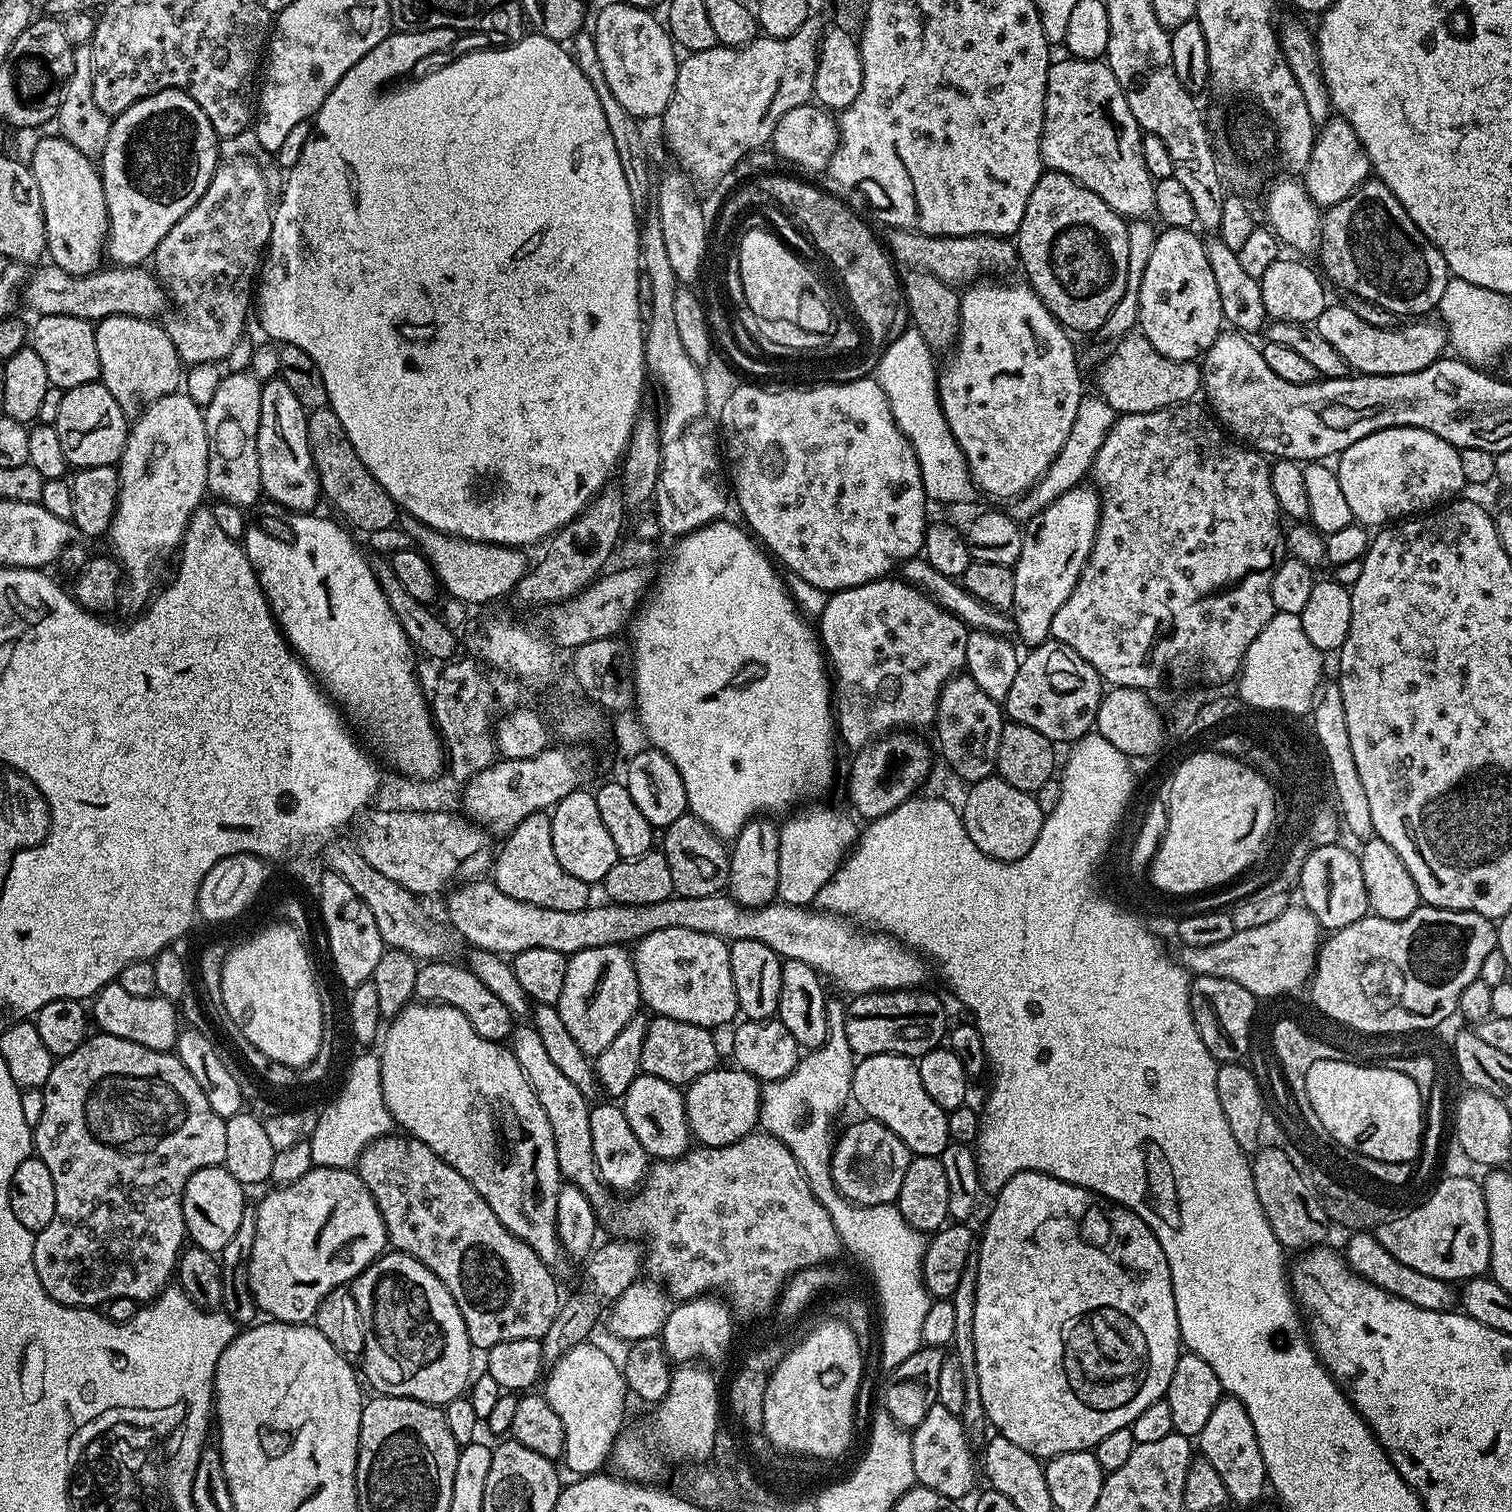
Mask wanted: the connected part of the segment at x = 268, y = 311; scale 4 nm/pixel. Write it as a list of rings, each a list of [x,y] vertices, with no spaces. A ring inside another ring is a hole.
[[[425,28],[425,29],[424,29],[424,31],[422,31],[422,32],[397,32],[397,31],[393,31],[393,32],[392,32],[392,33],[391,33],[391,34],[390,34],[390,35],[389,35],[389,36],[388,36],[388,37],[387,37],[387,38],[385,38],[385,40],[383,40],[383,41],[382,41],[382,42],[378,42],[378,46],[374,46],[374,50],[370,50],[370,51],[369,51],[369,52],[367,52],[367,54],[366,54],[366,55],[364,55],[364,56],[363,56],[363,57],[362,57],[362,58],[361,58],[361,59],[360,59],[360,61],[358,61],[358,63],[356,63],[356,64],[355,64],[355,65],[354,65],[354,67],[352,67],[352,68],[351,68],[351,69],[350,69],[350,70],[346,70],[346,74],[345,74],[345,75],[344,75],[344,77],[342,77],[342,78],[341,78],[341,80],[340,80],[340,81],[339,81],[339,82],[338,82],[338,86],[334,86],[334,90],[330,90],[330,94],[329,94],[329,95],[328,95],[328,97],[327,97],[327,98],[326,98],[326,102],[322,102],[322,106],[321,106],[321,107],[320,107],[320,108],[319,108],[319,110],[317,110],[317,111],[316,111],[316,115],[315,115],[315,117],[314,117],[314,119],[313,119],[313,120],[312,120],[312,121],[311,121],[311,126],[312,126],[312,132],[311,132],[311,134],[309,134],[309,136],[308,136],[308,137],[307,137],[307,138],[306,138],[306,146],[305,146],[305,147],[304,147],[304,149],[303,149],[303,150],[302,150],[302,154],[298,154],[298,162],[294,162],[294,166],[293,166],[293,167],[292,167],[292,168],[289,168],[289,169],[287,169],[287,172],[286,172],[286,175],[285,175],[285,176],[288,176],[288,177],[286,177],[286,178],[285,178],[285,180],[284,180],[284,193],[282,193],[282,194],[281,194],[281,196],[278,196],[278,203],[277,203],[277,204],[276,204],[276,205],[275,205],[275,208],[274,208],[274,211],[273,211],[273,213],[272,213],[272,236],[271,236],[271,238],[270,238],[270,239],[269,239],[269,240],[268,240],[268,247],[267,247],[267,249],[266,249],[266,255],[265,255],[265,256],[264,256],[264,257],[263,257],[263,260],[262,260],[262,267],[261,267],[261,268],[260,268],[260,269],[259,269],[259,272],[258,272],[258,308],[259,308],[259,304],[260,304],[260,328],[261,328],[261,330],[262,330],[262,331],[264,331],[264,332],[265,332],[265,334],[266,334],[266,335],[268,335],[268,336],[265,336],[265,337],[267,337],[267,339],[268,339],[268,340],[269,340],[269,341],[272,341],[272,342],[279,342],[279,343],[280,343],[280,344],[281,344],[281,345],[286,345],[286,344],[293,344],[293,345],[294,345],[294,346],[298,346],[298,350],[306,350],[306,354],[310,354],[310,358],[311,358],[311,359],[312,359],[312,361],[313,361],[313,362],[314,362],[314,366],[318,366],[318,370],[319,370],[319,371],[320,371],[320,373],[321,373],[321,374],[322,374],[322,382],[326,382],[326,394],[327,394],[327,395],[328,395],[328,407],[329,407],[329,408],[332,408],[332,409],[333,409],[333,410],[334,410],[334,414],[338,414],[338,422],[342,422],[342,430],[346,430],[346,438],[350,438],[350,446],[354,446],[354,450],[355,450],[355,451],[356,451],[356,453],[357,453],[357,454],[358,454],[358,458],[362,458],[362,466],[366,466],[366,470],[370,470],[370,474],[374,474],[374,478],[378,478],[378,482],[382,482],[382,490],[386,490],[386,494],[390,494],[390,498],[391,498],[391,499],[392,499],[392,500],[393,500],[393,501],[394,501],[394,503],[396,503],[396,506],[397,506],[397,509],[399,509],[399,511],[400,511],[400,512],[401,512],[401,513],[404,513],[404,514],[405,514],[405,513],[408,513],[408,514],[410,514],[410,515],[412,515],[412,516],[413,516],[413,517],[414,517],[414,518],[416,518],[416,519],[417,519],[417,520],[419,520],[419,521],[420,521],[420,522],[422,522],[422,523],[424,523],[424,524],[425,524],[425,525],[426,525],[426,526],[428,526],[428,527],[432,527],[432,528],[433,528],[433,530],[434,530],[434,531],[442,531],[442,532],[444,532],[444,533],[446,533],[446,534],[447,534],[447,535],[452,535],[452,536],[460,536],[460,537],[461,537],[461,538],[462,538],[462,539],[470,539],[470,540],[476,540],[476,541],[477,541],[477,542],[478,542],[478,543],[492,543],[492,544],[501,544],[501,545],[504,545],[504,546],[506,546],[506,547],[508,547],[508,548],[516,548],[516,549],[523,549],[523,550],[524,550],[524,549],[527,549],[527,548],[528,548],[528,547],[529,547],[529,546],[528,546],[528,545],[527,545],[527,544],[536,544],[536,543],[538,543],[538,542],[539,542],[539,540],[544,540],[544,539],[545,539],[545,540],[544,540],[544,541],[547,541],[547,540],[548,540],[548,539],[549,539],[549,538],[551,538],[551,537],[553,537],[553,536],[555,536],[555,535],[556,535],[556,533],[557,533],[557,532],[559,532],[559,531],[560,531],[560,529],[561,529],[561,528],[565,528],[565,526],[566,526],[566,525],[567,525],[567,524],[569,524],[569,523],[571,523],[571,521],[572,521],[572,520],[574,520],[574,519],[576,519],[576,517],[577,517],[577,516],[579,516],[579,515],[580,515],[580,513],[581,513],[581,512],[583,512],[583,511],[584,511],[584,509],[585,509],[585,508],[587,508],[587,507],[588,507],[588,505],[589,505],[589,504],[591,504],[591,502],[592,502],[592,499],[593,499],[593,498],[595,498],[595,496],[597,496],[597,495],[598,495],[598,494],[599,494],[599,493],[600,493],[600,491],[602,491],[602,490],[603,490],[603,489],[604,489],[604,487],[606,487],[606,485],[607,485],[607,484],[608,484],[608,483],[609,483],[609,481],[611,481],[611,480],[608,480],[608,479],[610,479],[610,478],[611,478],[611,476],[612,476],[612,475],[614,475],[614,477],[615,477],[615,476],[616,476],[616,475],[617,475],[617,472],[618,472],[618,469],[619,469],[619,468],[620,468],[620,467],[621,467],[621,464],[622,464],[622,461],[623,461],[623,458],[624,458],[624,456],[625,456],[625,455],[627,455],[627,453],[628,453],[628,443],[629,443],[629,442],[630,442],[630,440],[631,440],[631,438],[632,438],[632,431],[633,431],[633,430],[634,430],[634,426],[635,426],[635,425],[636,425],[636,417],[637,417],[637,416],[639,416],[639,415],[641,415],[641,412],[642,412],[642,407],[641,407],[641,408],[640,408],[640,403],[642,403],[642,402],[643,402],[643,400],[644,400],[644,372],[645,372],[645,376],[646,376],[646,361],[645,361],[645,359],[644,359],[644,333],[645,333],[645,331],[646,331],[646,321],[645,321],[645,320],[643,320],[643,319],[642,319],[642,317],[641,317],[641,316],[640,316],[640,314],[639,314],[639,280],[640,280],[640,277],[641,277],[641,275],[642,275],[642,261],[641,261],[641,259],[640,259],[640,229],[641,229],[641,227],[642,227],[642,224],[641,224],[641,221],[640,221],[640,220],[639,220],[639,219],[638,219],[638,209],[637,209],[637,206],[636,206],[636,204],[635,204],[635,202],[634,202],[634,201],[632,201],[632,200],[631,200],[631,196],[630,196],[630,188],[629,188],[629,187],[628,187],[628,186],[627,186],[627,184],[626,184],[626,177],[625,177],[625,175],[624,175],[624,174],[623,174],[623,170],[622,170],[622,165],[621,165],[621,159],[620,159],[620,158],[618,158],[618,151],[617,151],[617,147],[616,147],[616,145],[615,145],[615,144],[614,144],[614,137],[613,137],[613,135],[612,135],[612,134],[610,134],[610,128],[609,128],[609,127],[608,127],[608,125],[607,125],[607,122],[606,122],[606,116],[605,116],[605,114],[604,114],[604,113],[603,113],[603,110],[602,110],[602,103],[600,103],[600,101],[599,101],[599,100],[598,100],[598,94],[596,94],[596,93],[595,93],[595,90],[594,90],[594,86],[592,86],[592,85],[591,85],[591,84],[590,84],[590,82],[589,82],[589,81],[588,81],[588,80],[587,80],[587,78],[586,78],[586,76],[585,76],[585,75],[584,75],[584,74],[583,74],[583,72],[582,72],[582,70],[581,70],[581,69],[580,69],[580,68],[579,68],[579,66],[578,66],[578,65],[577,65],[577,64],[576,64],[576,62],[575,62],[575,59],[574,59],[574,56],[573,56],[573,53],[572,53],[572,52],[571,52],[571,51],[569,51],[569,49],[568,49],[568,48],[567,48],[567,47],[565,47],[565,45],[564,45],[564,44],[563,44],[563,43],[560,43],[560,42],[557,42],[557,41],[554,41],[554,40],[551,40],[551,39],[550,39],[550,38],[546,38],[546,37],[545,37],[545,36],[542,36],[542,35],[539,35],[539,34],[528,34],[528,35],[525,35],[525,36],[524,36],[524,37],[523,37],[523,38],[520,38],[520,39],[517,39],[517,40],[516,40],[516,41],[515,41],[515,42],[512,42],[512,43],[509,43],[509,44],[512,44],[512,45],[510,45],[510,46],[509,46],[509,48],[488,48],[488,49],[486,49],[486,50],[485,50],[485,52],[468,52],[468,53],[466,53],[466,54],[465,54],[465,56],[460,56],[460,57],[458,57],[458,58],[457,58],[457,60],[452,60],[452,61],[450,61],[450,62],[449,62],[449,64],[444,64],[444,65],[442,65],[442,66],[441,66],[441,68],[436,68],[436,69],[434,69],[434,70],[433,70],[433,72],[432,72],[432,73],[430,73],[430,74],[429,74],[429,76],[424,76],[424,77],[422,77],[422,78],[421,78],[421,80],[400,80],[400,76],[408,76],[408,75],[410,75],[410,74],[411,74],[411,72],[412,72],[412,71],[414,71],[414,70],[415,70],[415,68],[416,68],[416,63],[418,63],[418,62],[419,62],[419,60],[420,60],[420,59],[422,59],[422,58],[423,58],[423,56],[428,56],[428,55],[430,55],[430,54],[431,54],[431,52],[436,52],[436,51],[438,51],[438,50],[439,50],[439,48],[448,48],[448,47],[450,47],[450,46],[451,46],[451,44],[452,44],[452,40],[451,40],[451,38],[452,38],[452,39],[453,39],[453,36],[454,36],[454,33],[453,33],[453,31],[452,31],[452,29],[450,29],[450,28]]]

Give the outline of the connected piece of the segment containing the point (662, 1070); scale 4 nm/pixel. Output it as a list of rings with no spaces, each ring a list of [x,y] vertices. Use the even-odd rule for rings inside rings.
[[[653,1015],[648,1021],[645,1041],[642,1042],[640,1071],[645,1076],[662,1078],[677,1086],[687,1086],[717,1067],[716,1040],[711,1031],[690,1022],[678,1022],[674,1018]]]

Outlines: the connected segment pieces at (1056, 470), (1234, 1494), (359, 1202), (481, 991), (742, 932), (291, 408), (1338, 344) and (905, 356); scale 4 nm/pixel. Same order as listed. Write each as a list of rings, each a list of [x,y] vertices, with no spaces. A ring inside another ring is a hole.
[[[1085,394],[1078,406],[1078,414],[1074,418],[1074,426],[1070,426],[1070,434],[1066,442],[1062,442],[1062,450],[1056,455],[1056,461],[1046,470],[1044,477],[1029,488],[1023,496],[1019,497],[1011,505],[1011,515],[1017,521],[1025,522],[1040,514],[1048,504],[1053,503],[1060,495],[1079,485],[1092,471],[1092,463],[1106,438],[1106,434],[1112,429],[1118,413],[1106,401],[1101,400],[1099,395]]]
[[[1225,1395],[1214,1406],[1206,1426],[1202,1426],[1198,1437],[1198,1452],[1203,1459],[1214,1466],[1226,1486],[1229,1501],[1236,1504],[1256,1504],[1266,1492],[1266,1466],[1262,1462],[1262,1450],[1258,1450],[1258,1438],[1254,1434],[1254,1424],[1246,1414],[1246,1408],[1240,1400]],[[1200,1443],[1200,1444],[1199,1444]]]
[[[313,1166],[306,1174],[302,1174],[302,1178],[298,1178],[298,1182],[290,1182],[283,1186],[276,1186],[261,1198],[260,1204],[255,1205],[256,1209],[256,1234],[254,1236],[254,1246],[250,1254],[250,1262],[248,1263],[248,1281],[250,1282],[250,1290],[252,1296],[256,1300],[256,1307],[261,1313],[264,1312],[265,1317],[271,1318],[273,1321],[281,1324],[306,1324],[315,1317],[318,1306],[326,1298],[326,1294],[330,1294],[330,1290],[335,1288],[343,1288],[351,1285],[358,1274],[362,1274],[362,1270],[366,1270],[366,1266],[370,1266],[379,1256],[384,1255],[389,1247],[388,1231],[382,1222],[382,1214],[378,1210],[378,1206],[374,1202],[374,1198],[370,1194],[370,1190],[366,1190],[366,1182],[362,1182],[359,1171],[349,1170],[347,1168],[318,1168]]]
[[[446,958],[430,960],[417,967],[414,978],[415,999],[430,1004],[454,1006],[458,1010],[462,1010],[462,1014],[466,1014],[466,1018],[470,1018],[470,1026],[474,1026],[474,1030],[478,1030],[478,1034],[482,1034],[482,1038],[497,1042],[507,1041],[514,1031],[514,1017],[512,1011],[506,1006],[506,1002],[502,1002],[502,998],[498,998],[498,994],[494,994],[494,990],[487,988],[473,974],[471,968],[463,963],[460,963],[461,965],[450,964],[447,960]]]
[[[486,878],[459,886],[446,898],[451,924],[470,942],[471,947],[503,956],[513,956],[522,950],[534,948],[556,950],[569,956],[594,946],[632,944],[654,930],[681,928],[698,930],[698,934],[714,934],[725,942],[762,942],[784,960],[801,960],[820,973],[821,977],[832,976],[833,982],[852,996],[867,992],[896,992],[900,988],[916,990],[928,976],[929,965],[925,957],[895,936],[869,934],[863,927],[837,916],[835,912],[813,910],[808,906],[773,902],[761,908],[742,908],[728,894],[706,898],[686,898],[674,894],[666,902],[650,906],[604,902],[602,906],[590,904],[582,911],[568,912],[518,902],[502,893],[495,883]]]
[[[275,378],[263,381],[261,390],[261,421],[258,422],[258,470],[260,471],[260,487],[263,495],[271,503],[289,508],[291,512],[311,513],[316,503],[321,503],[320,479],[314,466],[314,458],[310,454],[310,442],[306,438],[308,412],[298,402],[298,398],[290,391],[290,386],[282,379]]]
[[[1329,303],[1326,310],[1317,318],[1314,327],[1338,354],[1348,363],[1353,373],[1366,375],[1396,375],[1410,374],[1427,368],[1435,360],[1445,355],[1444,350],[1449,343],[1447,331],[1439,324],[1420,324],[1424,322],[1408,322],[1404,332],[1400,326],[1379,328],[1372,326],[1347,304]]]
[[[905,330],[881,352],[884,353],[879,353],[874,379],[882,386],[890,402],[897,426],[916,452],[925,497],[940,504],[964,504],[974,499],[978,496],[978,489],[968,473],[964,451],[958,446],[944,417],[944,409],[940,407],[938,368],[932,365],[933,349],[929,348],[920,332]]]

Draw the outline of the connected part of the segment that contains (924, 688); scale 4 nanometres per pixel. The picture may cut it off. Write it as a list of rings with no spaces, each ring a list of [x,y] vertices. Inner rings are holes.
[[[885,578],[882,580],[871,580],[869,584],[847,588],[841,592],[831,593],[825,602],[825,609],[818,617],[818,635],[822,645],[822,651],[830,665],[830,672],[834,680],[834,719],[838,729],[839,739],[844,739],[844,744],[851,750],[859,750],[868,747],[873,740],[879,740],[887,736],[889,732],[897,730],[921,730],[933,723],[936,719],[936,703],[940,697],[940,691],[944,688],[947,680],[952,679],[964,668],[966,662],[966,642],[970,631],[968,625],[963,624],[955,614],[948,612],[945,608],[935,604],[928,595],[920,589],[913,587],[903,579]]]

